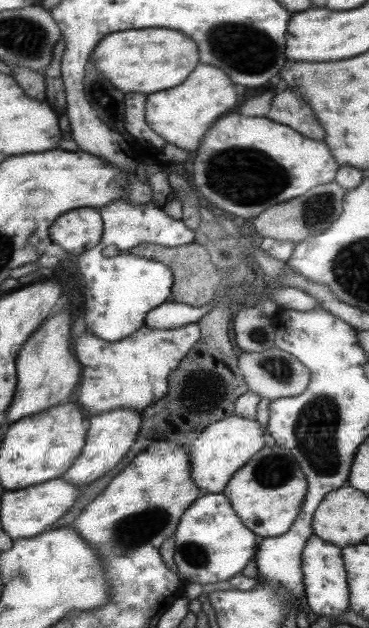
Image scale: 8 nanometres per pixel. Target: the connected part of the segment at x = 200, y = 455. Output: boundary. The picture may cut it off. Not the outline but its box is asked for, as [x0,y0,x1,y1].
[190,414,266,494]

